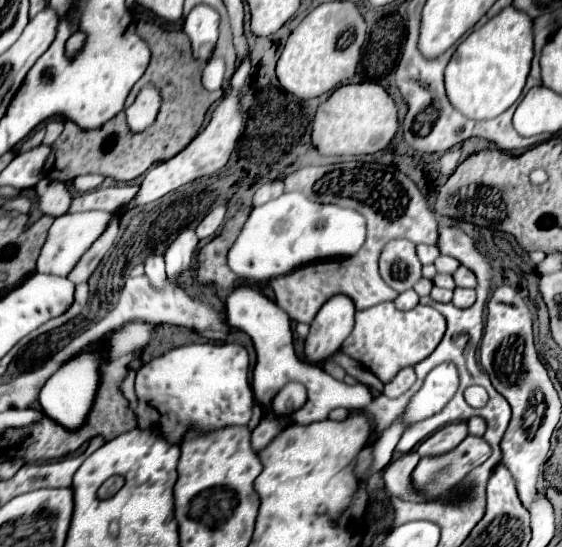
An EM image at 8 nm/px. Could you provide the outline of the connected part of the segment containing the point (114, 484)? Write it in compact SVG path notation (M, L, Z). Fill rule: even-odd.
M110 477L110 479L106 479L106 481L102 483L102 487L98 489L98 497L100 497L100 499L108 499L108 497L116 495L116 493L120 491L122 483L124 483L122 477Z

